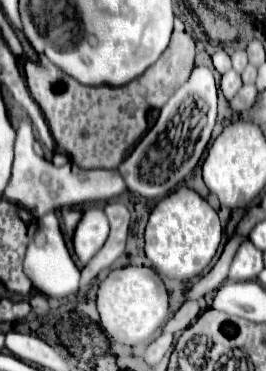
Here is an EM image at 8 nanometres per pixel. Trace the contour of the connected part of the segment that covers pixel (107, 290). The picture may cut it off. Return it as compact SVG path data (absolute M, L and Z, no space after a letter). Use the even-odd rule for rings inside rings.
M126 266L112 270L98 288L100 326L108 338L136 346L150 340L168 318L168 292L162 278L146 266Z

